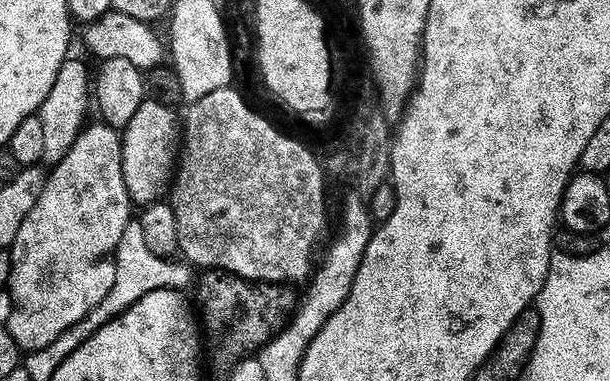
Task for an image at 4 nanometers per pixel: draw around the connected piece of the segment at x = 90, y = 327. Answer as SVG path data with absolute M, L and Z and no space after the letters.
M134 221L129 224L127 233L124 235L123 241L117 247L115 252L117 258L117 277L115 288L111 289L111 293L102 301L99 306L93 310L88 317L73 326L67 334L65 334L59 341L53 344L51 348L51 355L54 355L57 361L66 359L71 353L75 352L91 337L105 327L111 320L115 320L123 312L127 312L135 304L145 296L149 296L151 292L164 290L186 290L192 283L196 272L194 268L185 261L178 261L157 256L145 235L142 222Z

